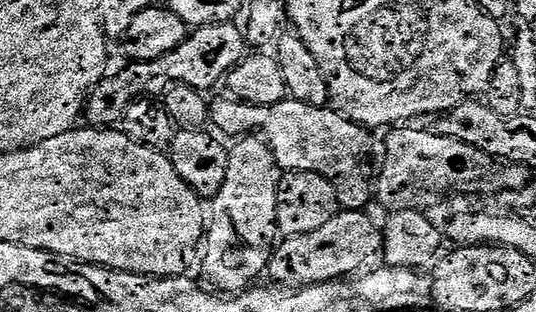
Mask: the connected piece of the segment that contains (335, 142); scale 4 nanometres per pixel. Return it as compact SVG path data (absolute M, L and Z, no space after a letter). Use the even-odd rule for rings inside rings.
M230 96L222 97L216 102L212 101L209 106L210 125L215 125L214 129L220 135L259 135L273 152L280 171L320 174L329 180L329 184L333 184L343 210L368 209L367 205L373 202L373 182L367 179L367 145L371 138L363 126L351 122L332 108L290 100L272 106L255 106Z

